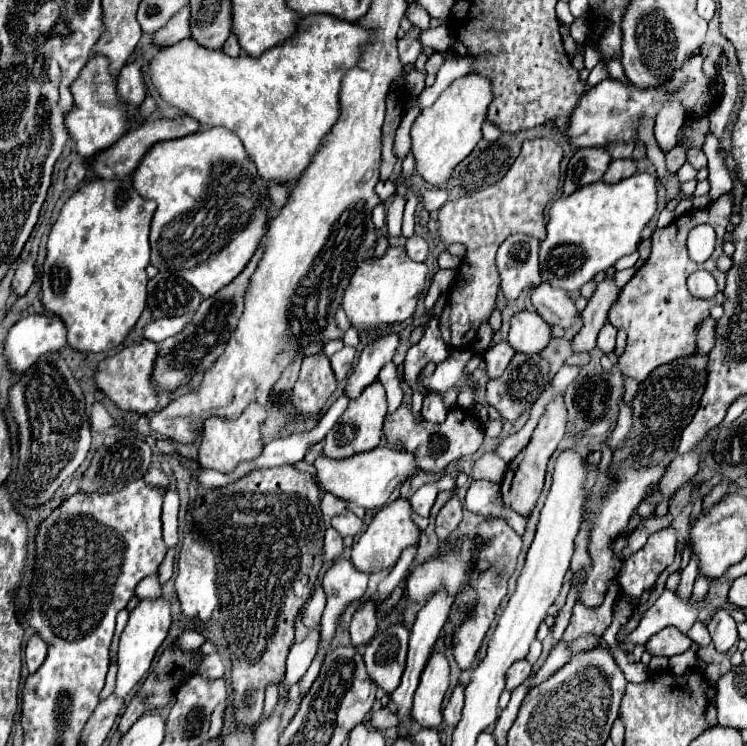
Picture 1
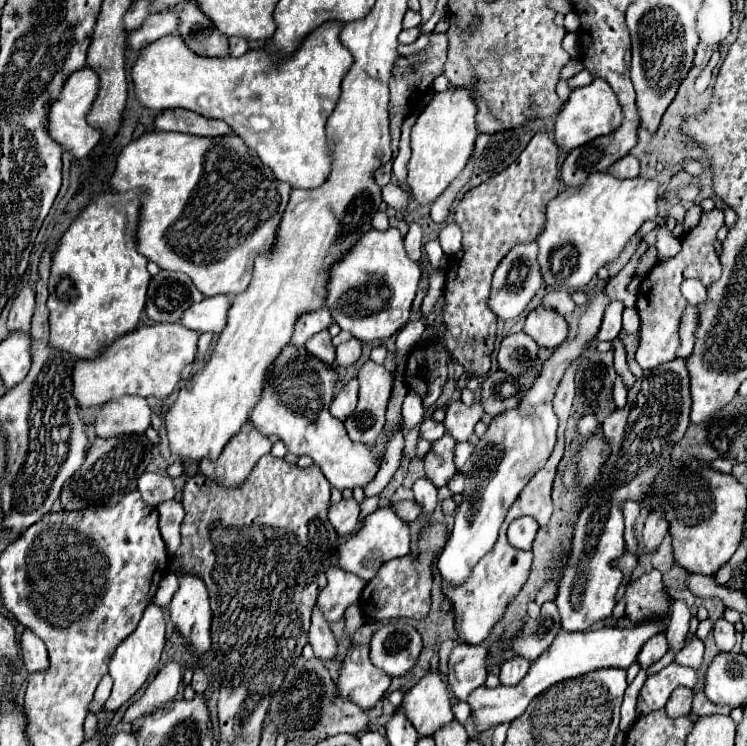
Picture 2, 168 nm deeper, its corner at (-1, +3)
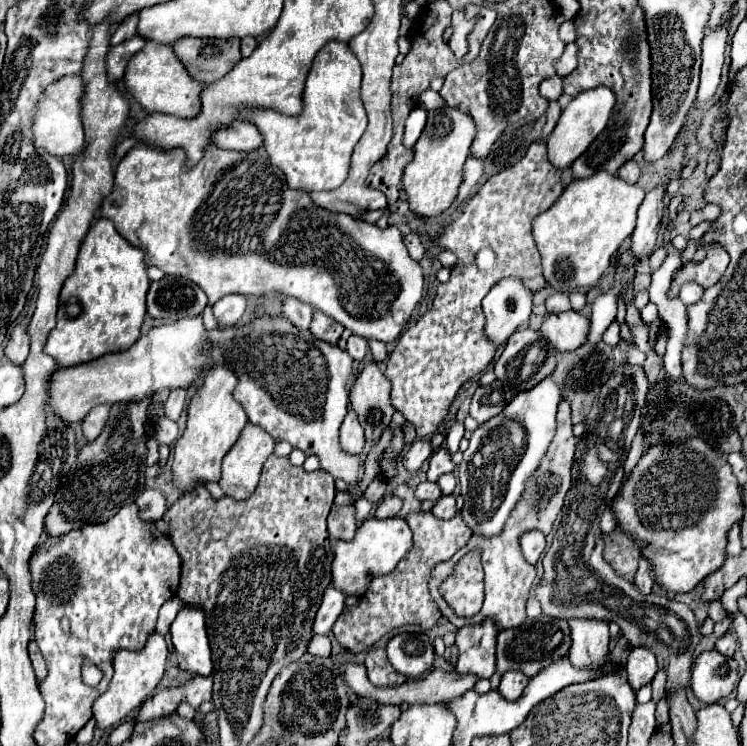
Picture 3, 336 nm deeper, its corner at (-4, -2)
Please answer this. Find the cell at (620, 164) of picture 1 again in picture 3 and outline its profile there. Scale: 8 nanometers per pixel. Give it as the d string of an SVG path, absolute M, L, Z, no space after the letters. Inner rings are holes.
M630 159L630 161L626 161L626 163L618 169L618 177L624 179L624 181L628 181L628 183L636 183L638 177L640 177L640 167L636 165L634 159Z

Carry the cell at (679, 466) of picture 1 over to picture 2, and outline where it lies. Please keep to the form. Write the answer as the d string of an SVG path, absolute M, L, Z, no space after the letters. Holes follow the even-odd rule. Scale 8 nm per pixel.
M651 512L651 514L647 516L645 528L643 528L645 552L651 552L651 550L655 550L655 548L661 544L663 536L667 534L667 528L669 528L669 522L665 520L663 514L659 514L659 512L653 514L653 512Z

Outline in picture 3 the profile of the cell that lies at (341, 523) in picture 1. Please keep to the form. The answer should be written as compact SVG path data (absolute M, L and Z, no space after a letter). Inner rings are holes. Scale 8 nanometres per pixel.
M332 507L328 515L328 535L330 539L342 539L350 541L356 533L356 521L354 521L354 507Z

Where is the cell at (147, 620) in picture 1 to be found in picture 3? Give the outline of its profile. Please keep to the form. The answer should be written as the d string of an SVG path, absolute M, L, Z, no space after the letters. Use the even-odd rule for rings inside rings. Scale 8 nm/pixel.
M152 633L146 647L142 651L118 651L114 657L114 677L108 689L94 701L94 721L98 729L110 729L118 725L130 711L138 709L156 689L158 681L164 675L168 647L162 635Z

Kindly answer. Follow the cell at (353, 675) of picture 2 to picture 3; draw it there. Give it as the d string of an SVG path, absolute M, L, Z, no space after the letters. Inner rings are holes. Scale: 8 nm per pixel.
M372 649L366 655L366 669L368 669L368 677L374 685L398 685L402 681L408 681L406 677L402 677L400 673L394 671L394 667L390 665L386 651L384 649Z

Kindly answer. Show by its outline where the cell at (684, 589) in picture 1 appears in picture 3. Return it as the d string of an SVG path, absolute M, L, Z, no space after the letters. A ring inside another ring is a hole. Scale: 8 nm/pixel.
M658 671L654 681L652 681L652 699L658 703L664 697L664 681L666 681L666 671Z

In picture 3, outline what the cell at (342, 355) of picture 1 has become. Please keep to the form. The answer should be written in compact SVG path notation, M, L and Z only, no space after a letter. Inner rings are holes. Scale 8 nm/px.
M350 335L348 345L346 345L346 351L350 353L352 359L362 361L364 355L366 355L366 351L368 351L368 341L364 337L360 337L360 335Z

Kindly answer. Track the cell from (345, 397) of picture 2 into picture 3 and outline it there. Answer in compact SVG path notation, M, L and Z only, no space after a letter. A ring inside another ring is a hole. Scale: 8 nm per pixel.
M348 411L342 427L340 427L340 445L350 455L360 455L364 447L364 429L360 427L354 411Z

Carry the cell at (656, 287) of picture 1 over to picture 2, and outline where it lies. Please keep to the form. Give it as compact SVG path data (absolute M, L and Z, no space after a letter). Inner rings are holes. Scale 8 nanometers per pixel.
M715 208L711 212L703 212L699 224L693 230L683 234L683 242L681 242L683 246L679 254L657 262L643 278L639 286L639 298L637 298L637 312L639 312L641 328L639 328L639 346L635 352L635 358L643 370L651 370L663 362L677 358L677 350L681 344L679 324L687 308L687 300L679 292L679 284L687 278L697 278L703 282L703 286L711 286L713 282L721 278L721 264L713 248L715 236L721 226L723 226L723 210Z

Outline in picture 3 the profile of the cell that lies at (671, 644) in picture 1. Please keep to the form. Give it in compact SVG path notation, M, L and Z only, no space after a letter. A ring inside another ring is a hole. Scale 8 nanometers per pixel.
M632 649L628 655L628 663L624 667L626 675L628 675L628 683L634 691L638 691L642 685L652 683L658 665L656 665L656 657L650 649Z

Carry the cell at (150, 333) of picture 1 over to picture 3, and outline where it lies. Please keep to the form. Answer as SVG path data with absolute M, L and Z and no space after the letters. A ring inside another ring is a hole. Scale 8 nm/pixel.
M226 295L214 305L214 317L218 325L236 325L246 311L246 297L244 295Z

